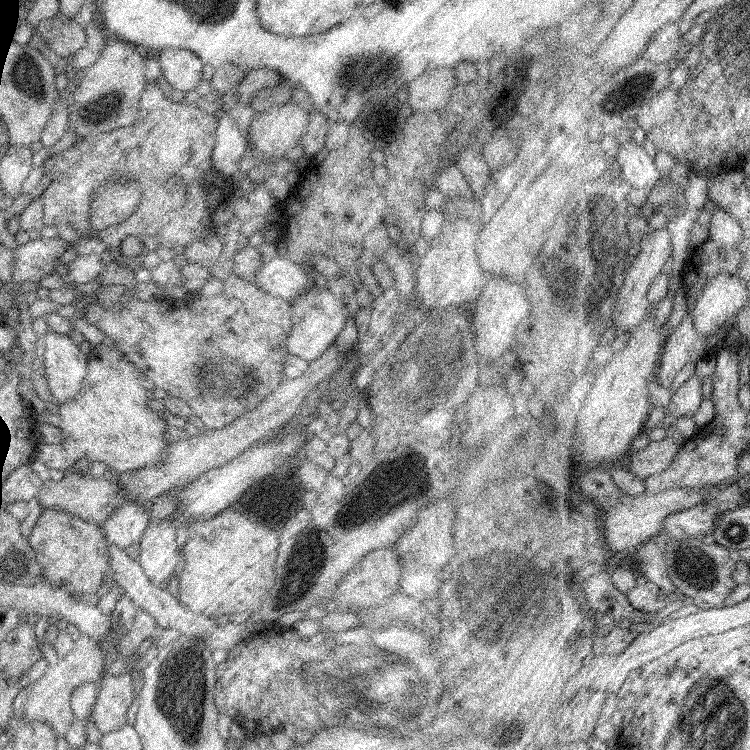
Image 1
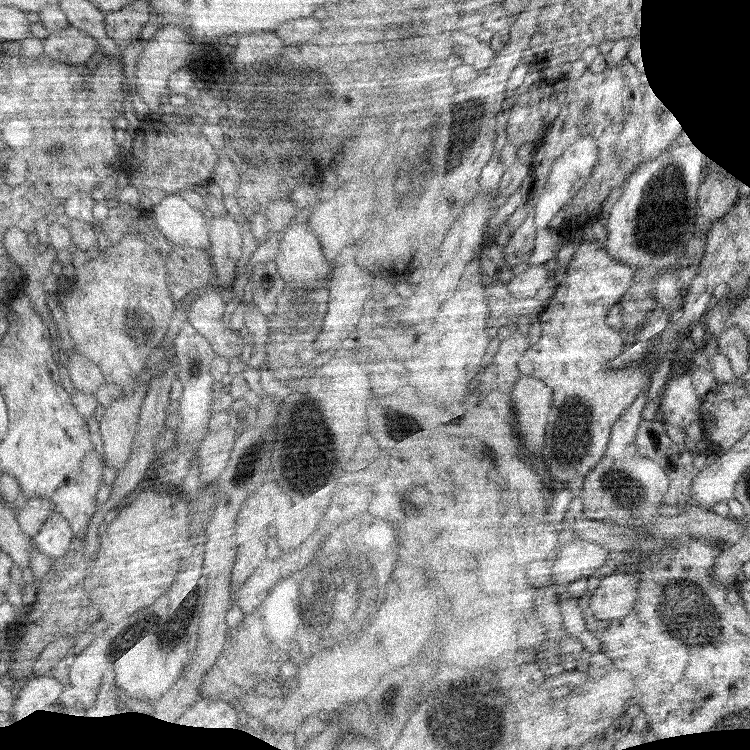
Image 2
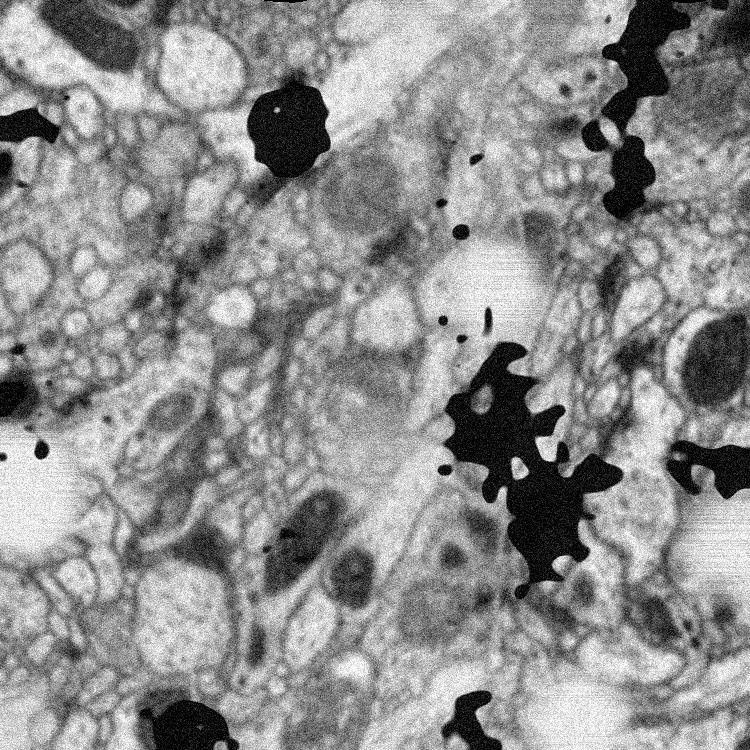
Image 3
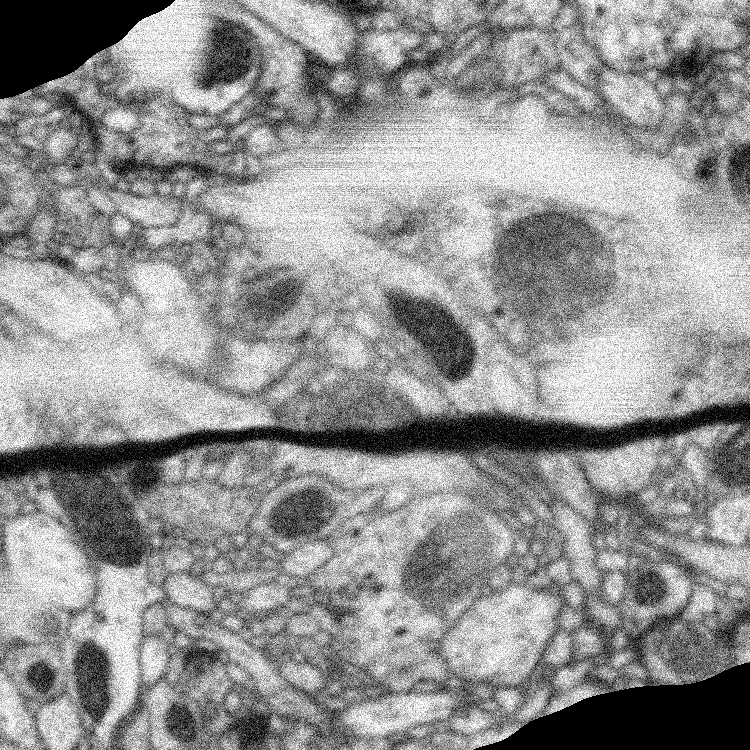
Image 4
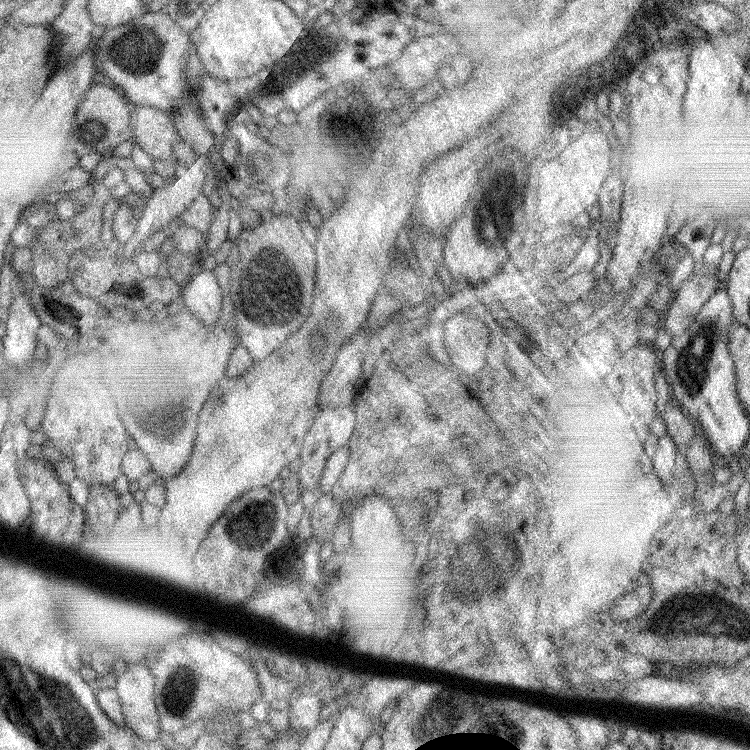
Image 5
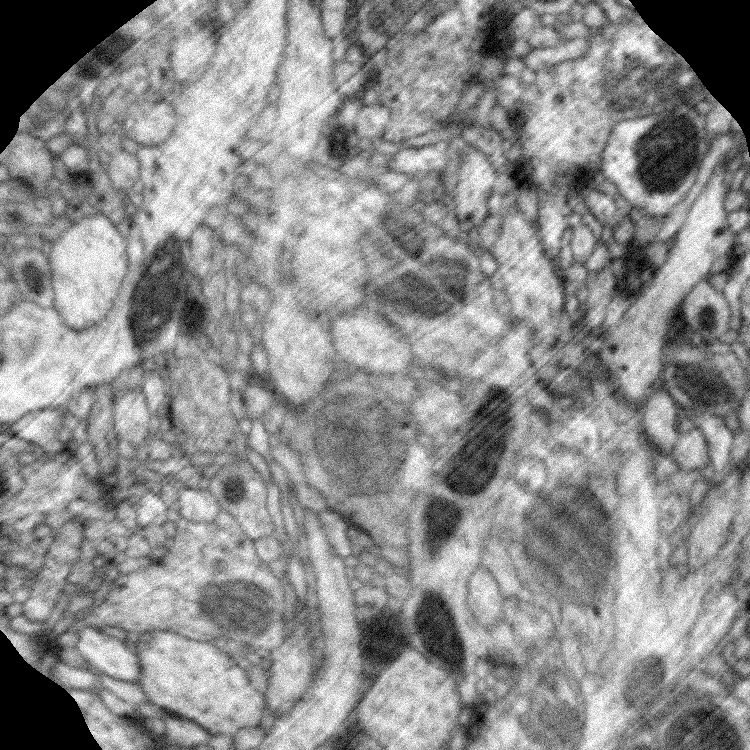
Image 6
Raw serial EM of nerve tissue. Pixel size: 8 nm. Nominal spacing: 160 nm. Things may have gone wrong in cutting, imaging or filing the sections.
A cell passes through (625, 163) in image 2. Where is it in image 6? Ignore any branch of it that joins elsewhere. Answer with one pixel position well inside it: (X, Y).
(642, 56)

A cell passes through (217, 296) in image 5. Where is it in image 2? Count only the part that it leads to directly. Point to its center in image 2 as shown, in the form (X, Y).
(180, 224)

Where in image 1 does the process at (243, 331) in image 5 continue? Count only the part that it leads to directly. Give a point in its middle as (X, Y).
(318, 317)

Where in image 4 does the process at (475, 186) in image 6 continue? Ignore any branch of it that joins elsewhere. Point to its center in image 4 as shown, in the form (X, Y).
(152, 210)

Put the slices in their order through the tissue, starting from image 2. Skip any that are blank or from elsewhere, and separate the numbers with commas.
2, 3, 1, 6, 4, 5

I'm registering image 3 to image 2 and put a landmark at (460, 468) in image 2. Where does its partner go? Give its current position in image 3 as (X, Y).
(442, 612)

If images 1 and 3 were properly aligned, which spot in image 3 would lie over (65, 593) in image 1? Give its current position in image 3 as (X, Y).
(18, 633)

